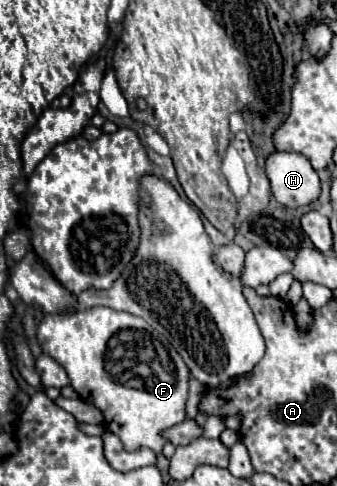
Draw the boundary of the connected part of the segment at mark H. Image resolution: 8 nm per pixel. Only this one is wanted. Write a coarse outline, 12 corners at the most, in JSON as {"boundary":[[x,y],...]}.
{"boundary":[[275,151],[265,159],[273,197],[303,207],[321,183],[301,153]]}

